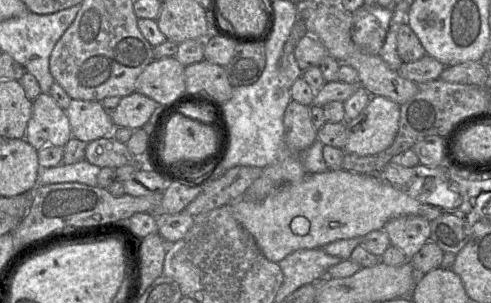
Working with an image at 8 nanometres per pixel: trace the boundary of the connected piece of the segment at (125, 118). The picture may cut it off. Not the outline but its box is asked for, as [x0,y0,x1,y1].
[110,92,158,130]

